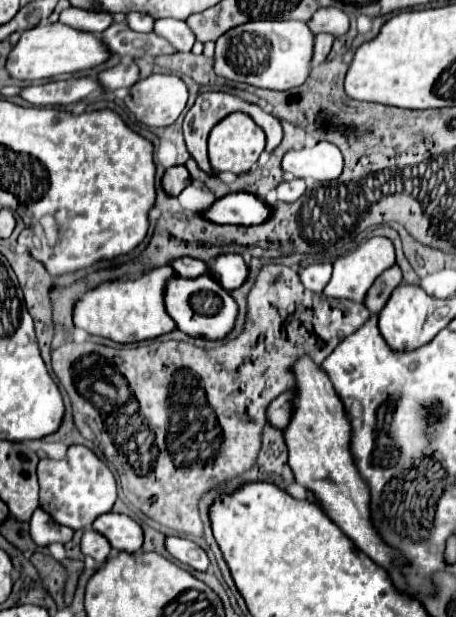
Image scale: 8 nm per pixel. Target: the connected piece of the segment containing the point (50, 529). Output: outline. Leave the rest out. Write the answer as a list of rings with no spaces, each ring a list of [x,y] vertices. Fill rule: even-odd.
[[[36,509],[30,519],[30,535],[38,547],[48,547],[50,543],[68,543],[74,531],[70,527],[58,525],[46,511]]]

